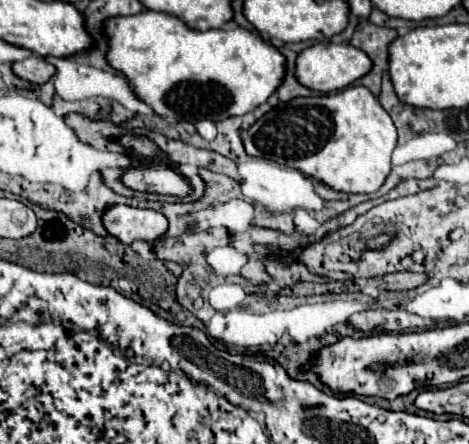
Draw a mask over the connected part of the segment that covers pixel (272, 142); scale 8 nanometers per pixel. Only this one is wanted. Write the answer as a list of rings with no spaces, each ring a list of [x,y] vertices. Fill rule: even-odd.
[[[352,85],[330,95],[296,97],[262,115],[244,135],[244,149],[252,157],[264,157],[294,167],[338,193],[374,193],[390,173],[390,155],[396,147],[396,127],[378,99],[366,87]]]

